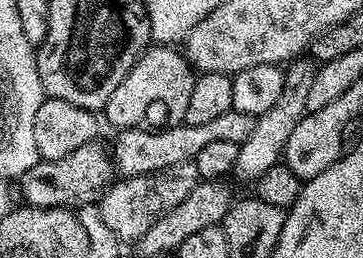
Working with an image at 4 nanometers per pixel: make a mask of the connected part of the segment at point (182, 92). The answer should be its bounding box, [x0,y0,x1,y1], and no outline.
[103,44,195,128]

